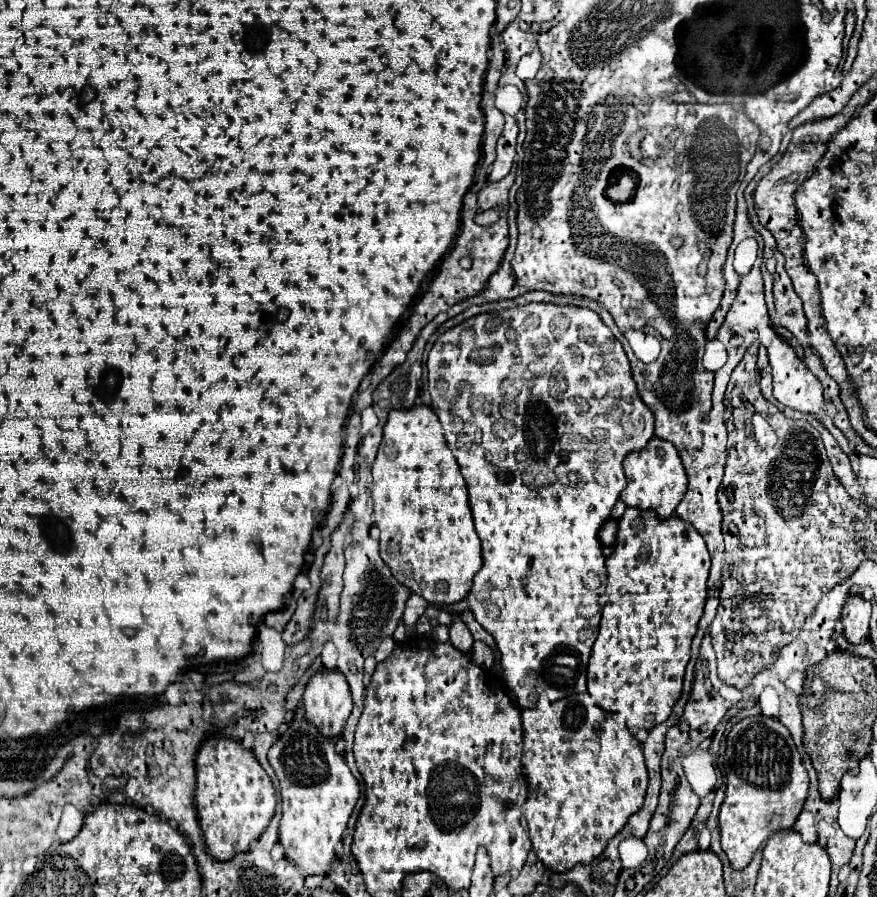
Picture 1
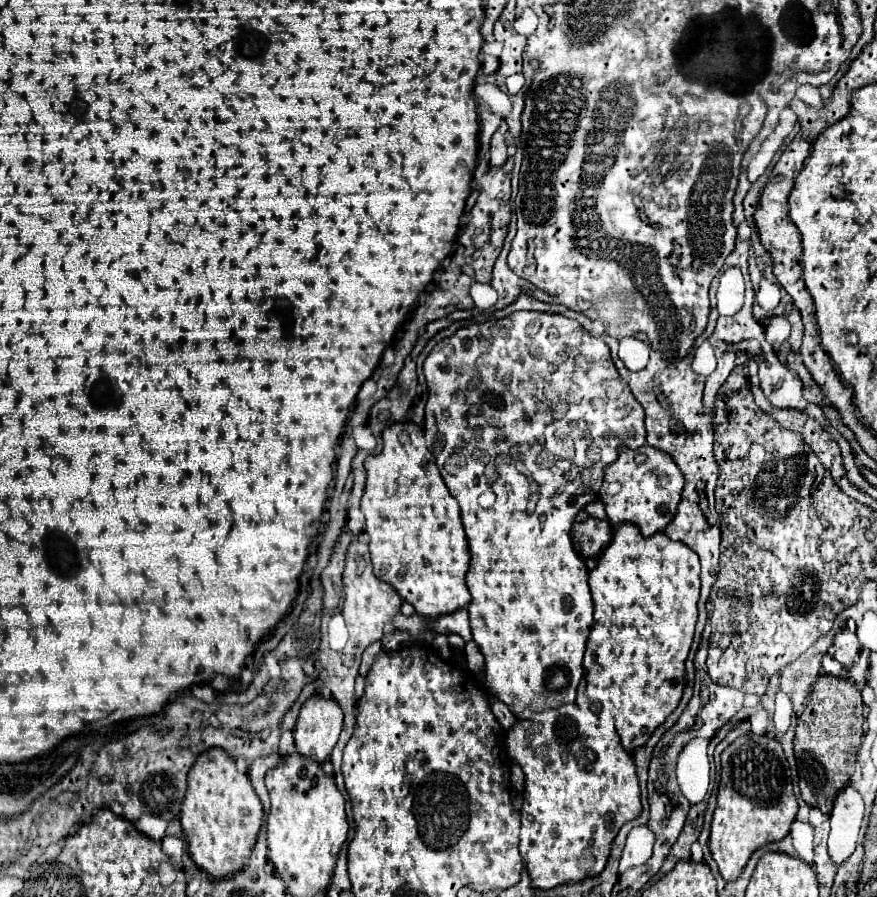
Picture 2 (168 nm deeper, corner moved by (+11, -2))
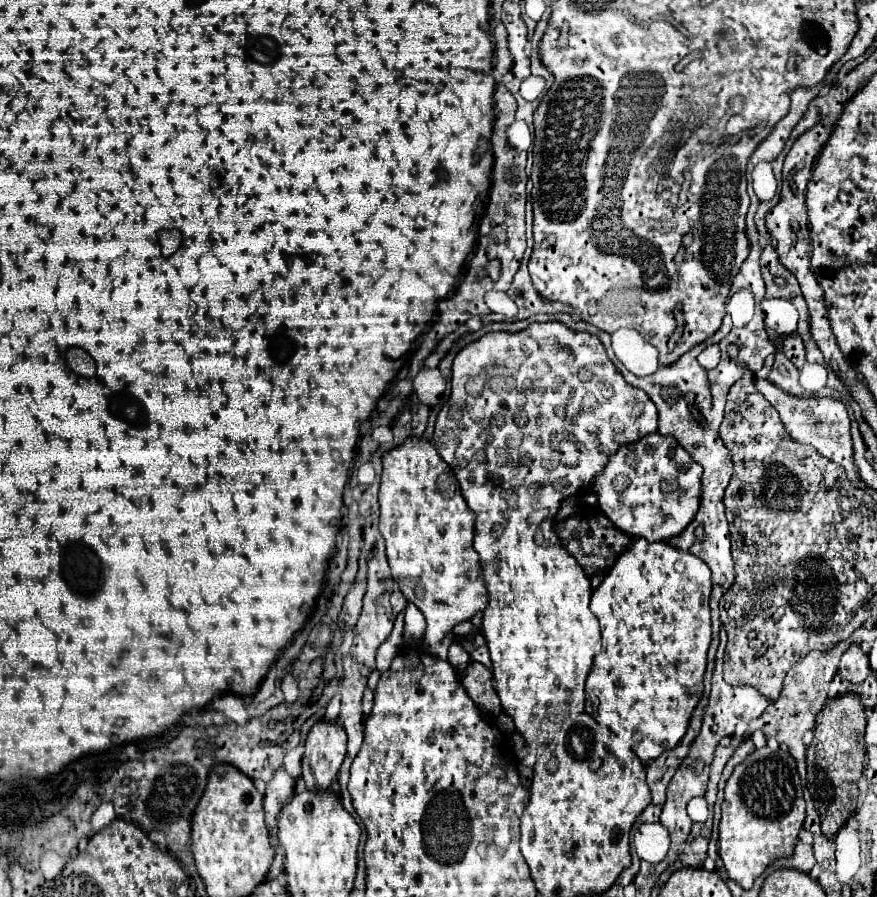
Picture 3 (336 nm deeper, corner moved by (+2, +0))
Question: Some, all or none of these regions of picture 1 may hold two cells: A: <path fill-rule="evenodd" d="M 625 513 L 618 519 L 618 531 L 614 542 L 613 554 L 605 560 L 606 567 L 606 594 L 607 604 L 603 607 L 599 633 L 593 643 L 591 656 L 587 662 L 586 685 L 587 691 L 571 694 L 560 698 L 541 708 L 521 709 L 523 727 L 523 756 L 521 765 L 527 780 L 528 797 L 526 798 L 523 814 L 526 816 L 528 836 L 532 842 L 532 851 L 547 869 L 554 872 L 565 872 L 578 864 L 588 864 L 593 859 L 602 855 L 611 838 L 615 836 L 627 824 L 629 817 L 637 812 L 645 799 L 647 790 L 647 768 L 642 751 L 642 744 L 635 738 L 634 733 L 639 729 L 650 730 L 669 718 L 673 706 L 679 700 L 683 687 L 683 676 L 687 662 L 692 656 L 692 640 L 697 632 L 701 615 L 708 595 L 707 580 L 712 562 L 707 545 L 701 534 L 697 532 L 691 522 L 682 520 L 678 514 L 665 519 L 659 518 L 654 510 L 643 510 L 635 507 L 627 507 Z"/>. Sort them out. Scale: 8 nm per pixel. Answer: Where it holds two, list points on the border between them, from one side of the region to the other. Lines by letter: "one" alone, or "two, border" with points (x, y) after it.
A: two, border (585, 692), (602, 709), (610, 711), (618, 721), (633, 733)

